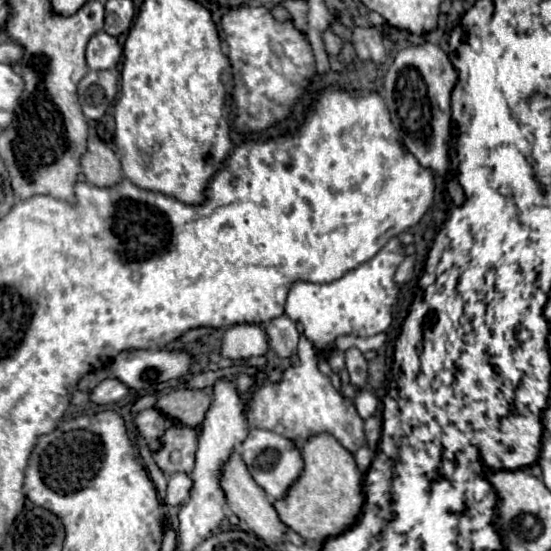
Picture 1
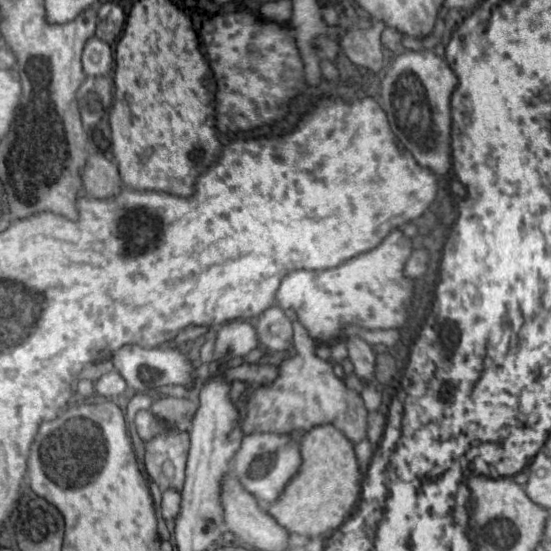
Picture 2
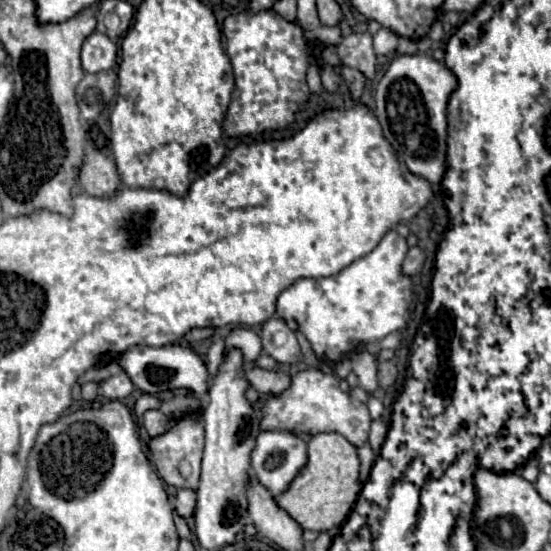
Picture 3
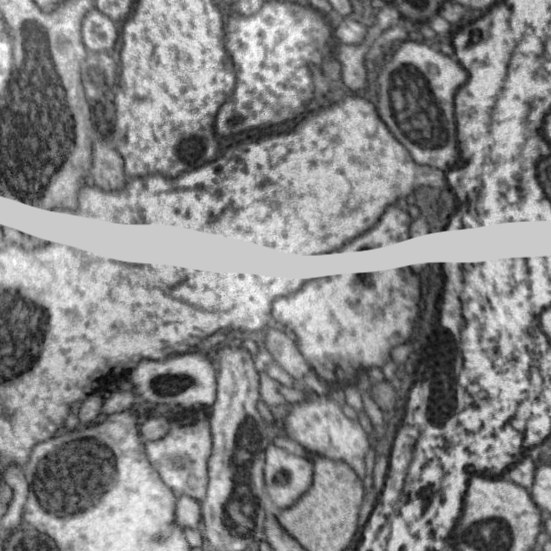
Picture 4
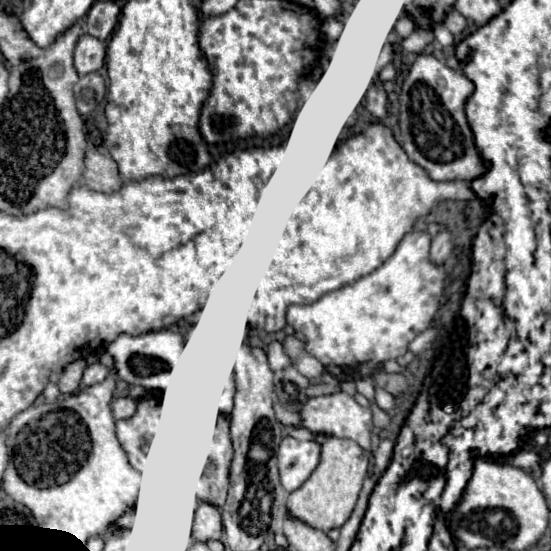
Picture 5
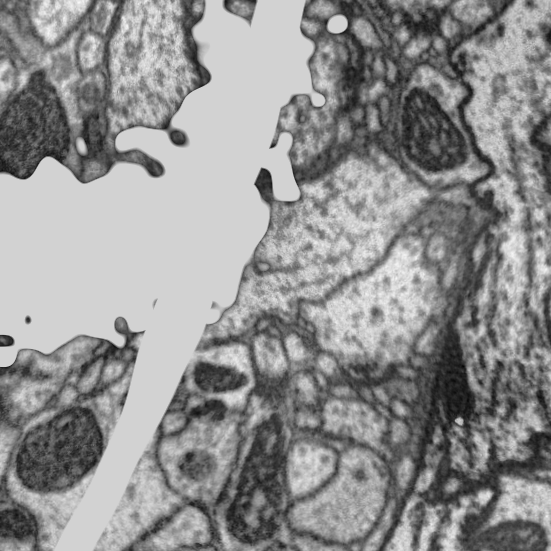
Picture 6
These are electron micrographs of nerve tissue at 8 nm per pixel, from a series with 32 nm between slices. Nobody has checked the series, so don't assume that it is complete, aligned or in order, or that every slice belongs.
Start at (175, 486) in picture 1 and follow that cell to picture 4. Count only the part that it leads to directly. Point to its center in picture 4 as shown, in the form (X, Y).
(189, 516)

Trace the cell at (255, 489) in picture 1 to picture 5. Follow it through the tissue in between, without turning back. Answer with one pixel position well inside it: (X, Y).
(310, 547)

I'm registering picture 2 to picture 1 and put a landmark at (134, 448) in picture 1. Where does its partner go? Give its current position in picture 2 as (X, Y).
(131, 451)

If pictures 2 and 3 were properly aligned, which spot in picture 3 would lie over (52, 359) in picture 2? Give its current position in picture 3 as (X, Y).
(53, 361)

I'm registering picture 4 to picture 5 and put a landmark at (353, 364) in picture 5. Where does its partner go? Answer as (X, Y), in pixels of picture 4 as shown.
(342, 370)

